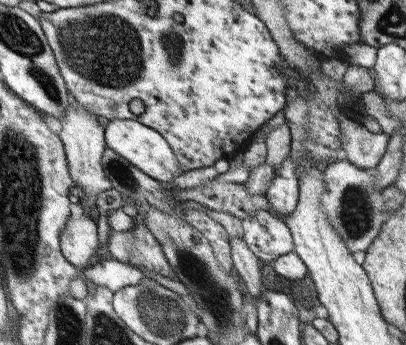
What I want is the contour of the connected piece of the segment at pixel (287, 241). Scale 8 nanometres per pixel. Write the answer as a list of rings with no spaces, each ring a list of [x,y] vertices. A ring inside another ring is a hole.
[[[260,209],[255,215],[242,219],[243,231],[240,237],[249,249],[263,261],[274,261],[294,251],[290,229],[282,218]]]

